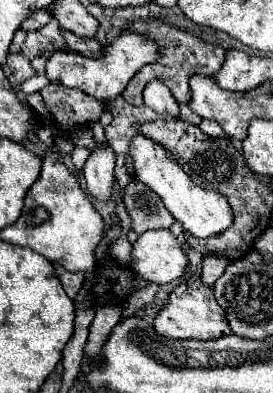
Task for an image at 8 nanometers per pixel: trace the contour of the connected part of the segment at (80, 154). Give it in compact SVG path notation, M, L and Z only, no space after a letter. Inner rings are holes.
M75 146L75 150L71 152L71 162L73 162L77 172L85 166L87 158L89 158L89 150L85 150L83 146Z

